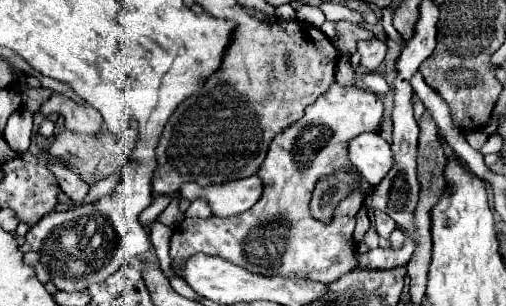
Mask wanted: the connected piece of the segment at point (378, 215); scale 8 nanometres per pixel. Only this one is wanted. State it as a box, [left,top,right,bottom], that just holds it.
[373,210,397,238]

